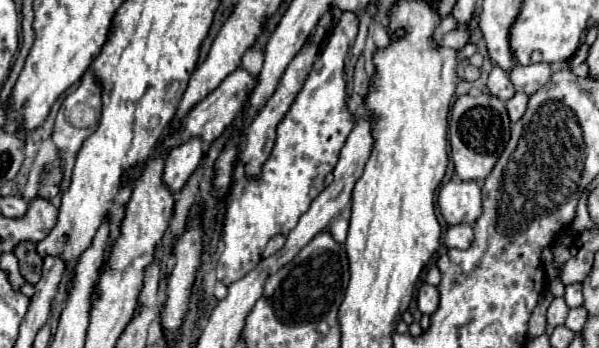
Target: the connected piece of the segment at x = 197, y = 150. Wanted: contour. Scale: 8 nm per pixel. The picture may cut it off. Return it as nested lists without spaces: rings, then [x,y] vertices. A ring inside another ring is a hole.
[[[193,136],[183,144],[175,146],[169,152],[169,158],[165,160],[165,170],[163,170],[165,184],[173,192],[179,192],[193,174],[193,170],[199,166],[201,156],[203,156],[203,138]]]

